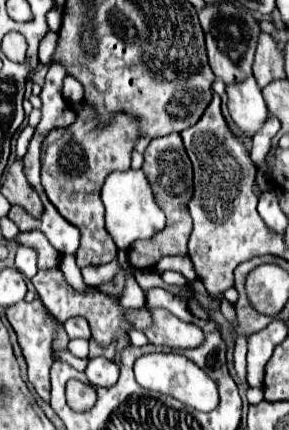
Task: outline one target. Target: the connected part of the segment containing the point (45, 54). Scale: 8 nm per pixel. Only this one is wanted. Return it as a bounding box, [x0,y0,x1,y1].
[39,31,57,65]

